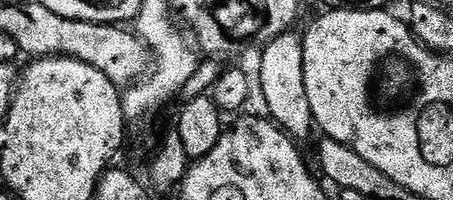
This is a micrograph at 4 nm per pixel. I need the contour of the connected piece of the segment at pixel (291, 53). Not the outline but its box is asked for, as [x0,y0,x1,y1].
[257,32,315,140]

